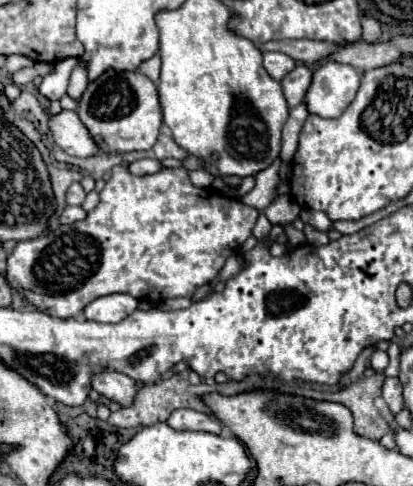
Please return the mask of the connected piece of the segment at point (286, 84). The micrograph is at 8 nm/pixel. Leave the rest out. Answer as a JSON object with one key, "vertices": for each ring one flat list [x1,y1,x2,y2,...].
{"vertices":[[298,64,292,72,288,72,282,78,280,84,284,88,284,96,286,96,286,102,290,108,296,108,304,100,304,94,310,86,310,80,312,80,312,70,304,64]]}

